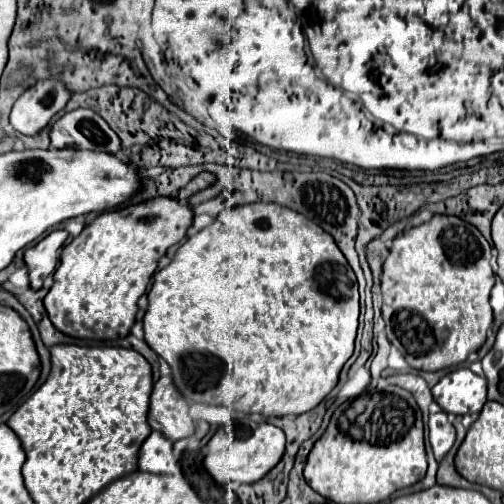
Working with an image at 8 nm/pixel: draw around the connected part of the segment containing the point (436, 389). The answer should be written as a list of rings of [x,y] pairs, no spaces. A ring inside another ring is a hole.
[[[459,368],[433,386],[433,398],[441,410],[451,414],[463,416],[481,412],[487,400],[487,380],[469,368]]]

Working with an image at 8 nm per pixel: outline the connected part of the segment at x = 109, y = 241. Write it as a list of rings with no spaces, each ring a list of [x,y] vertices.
[[[153,198],[143,204],[133,204],[113,212],[99,214],[61,252],[61,264],[53,274],[55,284],[45,296],[45,308],[53,326],[63,334],[81,340],[125,338],[131,326],[135,324],[135,316],[139,310],[137,300],[147,292],[147,284],[153,272],[157,270],[159,260],[173,244],[179,244],[185,238],[187,228],[191,224],[193,224],[193,210],[189,206],[181,206],[175,198]]]

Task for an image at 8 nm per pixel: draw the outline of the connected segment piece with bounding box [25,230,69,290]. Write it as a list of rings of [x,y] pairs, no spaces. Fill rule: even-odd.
[[[53,230],[43,240],[25,250],[25,264],[29,270],[29,282],[33,290],[39,290],[43,286],[43,280],[55,270],[59,248],[65,244],[67,238],[67,230]]]

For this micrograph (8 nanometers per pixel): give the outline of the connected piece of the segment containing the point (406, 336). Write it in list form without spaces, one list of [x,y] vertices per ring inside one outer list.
[[[437,214],[437,216],[433,216],[429,222],[425,222],[425,224],[421,224],[421,226],[415,226],[415,228],[407,230],[403,236],[397,236],[397,238],[393,240],[391,254],[387,256],[387,260],[385,260],[385,264],[383,264],[383,274],[381,274],[383,318],[385,318],[385,324],[387,324],[385,332],[387,332],[389,342],[405,356],[405,360],[407,360],[407,364],[409,364],[411,368],[423,370],[423,372],[437,372],[437,370],[443,370],[443,368],[451,368],[451,366],[455,366],[455,364],[465,362],[471,352],[477,352],[477,350],[483,346],[483,342],[485,342],[485,338],[487,338],[487,330],[489,330],[491,324],[493,324],[493,310],[491,310],[491,306],[489,306],[489,292],[491,292],[491,288],[493,288],[493,284],[495,284],[495,278],[493,278],[493,270],[491,270],[489,260],[491,260],[491,246],[489,246],[489,242],[481,236],[481,232],[479,232],[475,226],[463,222],[463,220],[457,218],[457,216],[439,216],[439,214]]]

